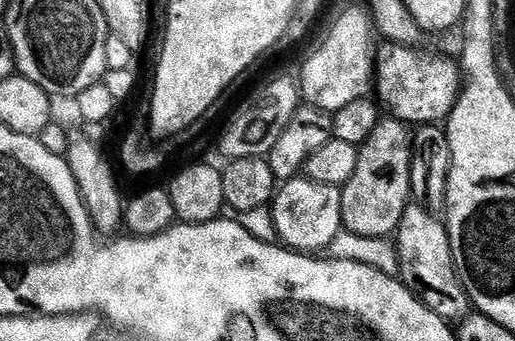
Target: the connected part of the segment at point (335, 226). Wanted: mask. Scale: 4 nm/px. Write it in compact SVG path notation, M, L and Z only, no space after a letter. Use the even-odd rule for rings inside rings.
M306 175L294 177L292 181L284 181L269 206L273 215L273 223L279 232L279 241L292 251L326 250L333 239L343 229L341 219L342 188L329 183L311 181Z

